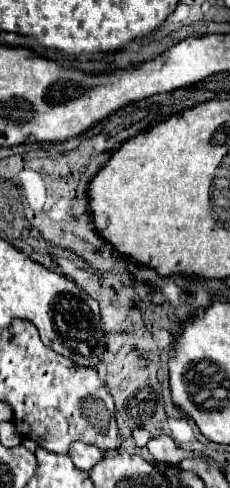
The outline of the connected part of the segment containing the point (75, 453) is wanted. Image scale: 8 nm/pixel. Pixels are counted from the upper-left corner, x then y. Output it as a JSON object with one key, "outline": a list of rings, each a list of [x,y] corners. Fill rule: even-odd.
{"outline":[[[73,442],[71,450],[69,450],[69,456],[79,470],[87,472],[87,470],[91,470],[91,466],[95,466],[95,462],[103,460],[105,452],[99,450],[97,446],[89,446],[89,444],[83,444],[83,442]]]}

